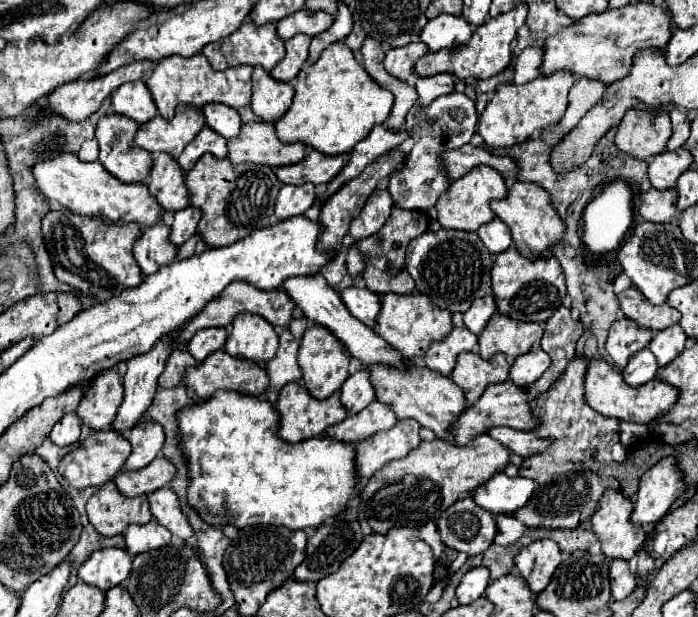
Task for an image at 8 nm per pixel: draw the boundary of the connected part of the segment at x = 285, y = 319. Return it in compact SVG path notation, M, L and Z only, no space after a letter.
M236 281L236 283L228 285L228 289L224 289L224 293L220 293L220 297L216 297L212 303L208 303L184 329L180 329L180 333L176 337L176 345L186 343L202 327L228 327L232 323L232 319L242 311L248 311L252 315L264 317L272 327L288 327L292 323L292 319L294 319L292 317L294 309L296 309L294 301L282 289L278 289L278 291L262 291L262 289L256 289L254 285L248 285L244 281Z

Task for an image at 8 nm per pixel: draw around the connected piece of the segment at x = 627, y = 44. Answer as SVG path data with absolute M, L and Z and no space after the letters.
M632 1L620 9L606 9L604 13L592 13L574 21L570 27L552 35L544 43L542 73L550 75L558 69L568 69L574 75L614 83L630 73L636 51L654 47L664 49L672 37L672 15L668 7L654 3Z

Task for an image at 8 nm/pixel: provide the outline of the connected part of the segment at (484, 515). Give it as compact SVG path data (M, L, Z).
M468 495L442 513L438 531L448 547L468 555L478 555L494 543L496 519L486 509L480 509L472 501L472 495Z

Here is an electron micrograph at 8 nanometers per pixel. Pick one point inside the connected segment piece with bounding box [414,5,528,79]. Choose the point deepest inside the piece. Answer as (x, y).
(489, 50)

